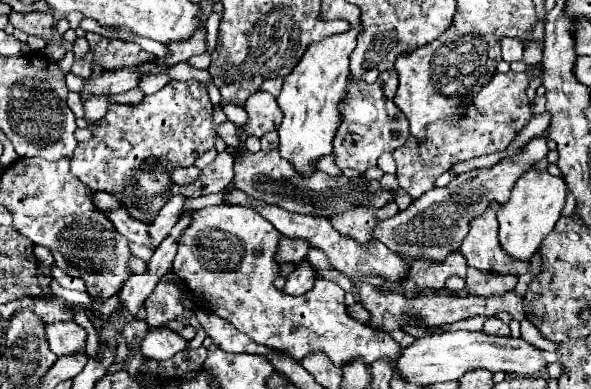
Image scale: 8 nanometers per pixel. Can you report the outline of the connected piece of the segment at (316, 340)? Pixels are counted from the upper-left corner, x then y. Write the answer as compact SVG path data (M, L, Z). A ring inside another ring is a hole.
M230 204L206 206L202 210L192 212L192 222L182 232L178 252L174 258L174 274L180 276L180 280L194 294L194 298L204 310L208 308L216 316L228 320L236 330L248 334L258 344L288 352L294 360L302 360L304 356L314 354L314 352L324 352L332 360L332 364L338 368L342 368L344 364L350 364L352 360L362 360L368 368L372 366L374 360L380 360L380 358L388 358L396 362L402 352L400 344L394 342L388 332L374 332L374 328L364 326L356 322L354 318L350 318L344 304L346 292L336 282L318 276L316 284L304 296L286 296L284 292L274 288L272 282L278 278L278 272L280 272L280 266L274 262L278 240L280 240L280 232L260 214L256 214L252 208L230 206ZM238 254L258 254L246 266L246 272L242 270L242 274L240 274Z

